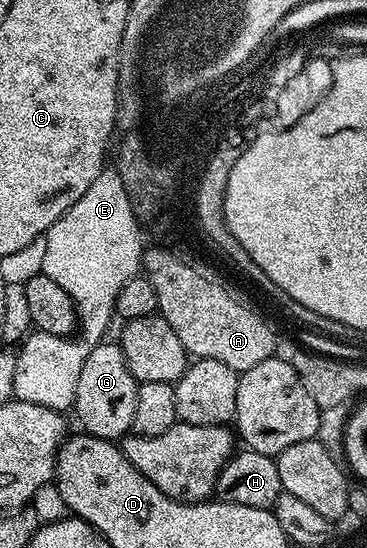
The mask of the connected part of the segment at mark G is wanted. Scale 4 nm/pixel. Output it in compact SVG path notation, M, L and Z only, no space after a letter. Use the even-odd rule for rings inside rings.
M101 341L90 349L78 377L74 412L83 434L119 441L132 431L134 405L138 405L138 384L119 342Z

